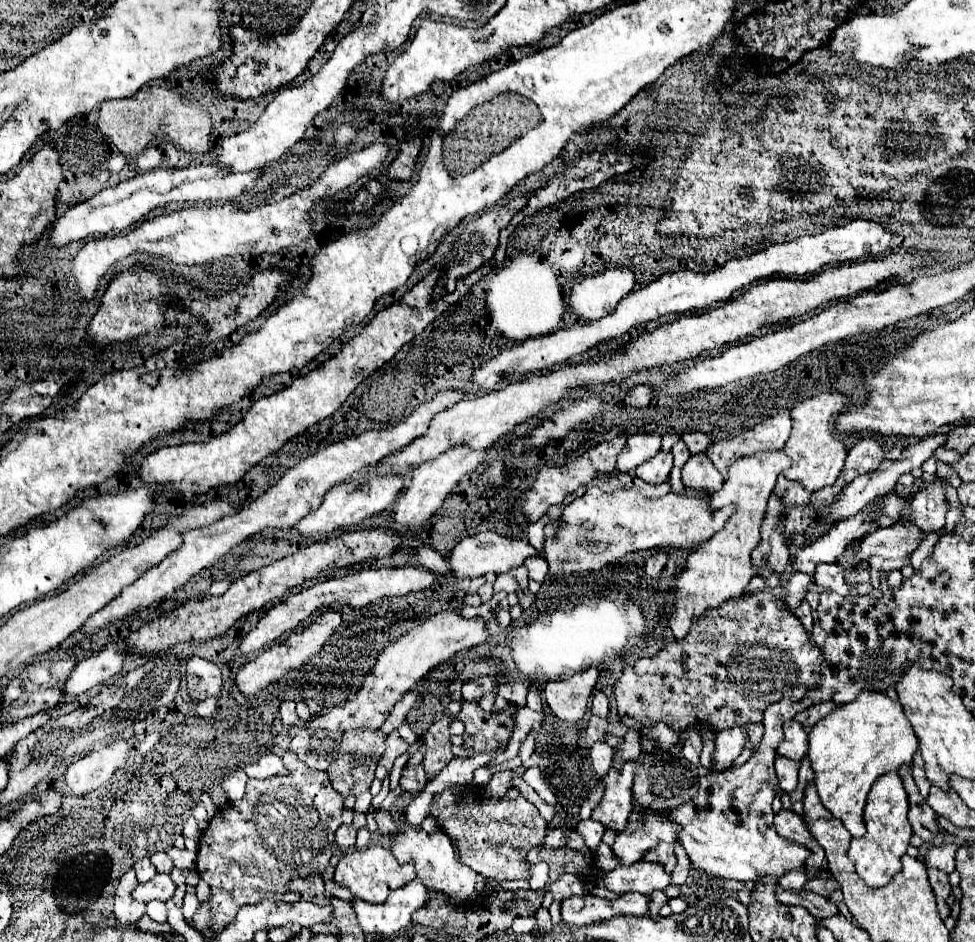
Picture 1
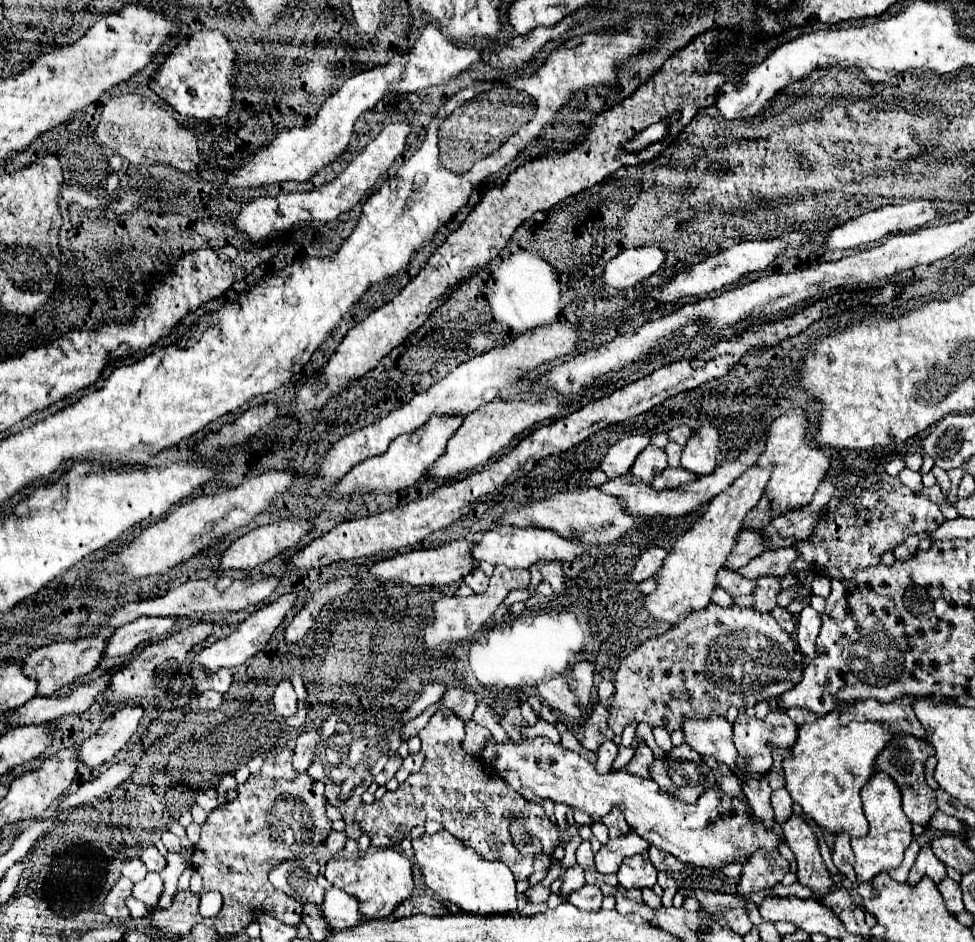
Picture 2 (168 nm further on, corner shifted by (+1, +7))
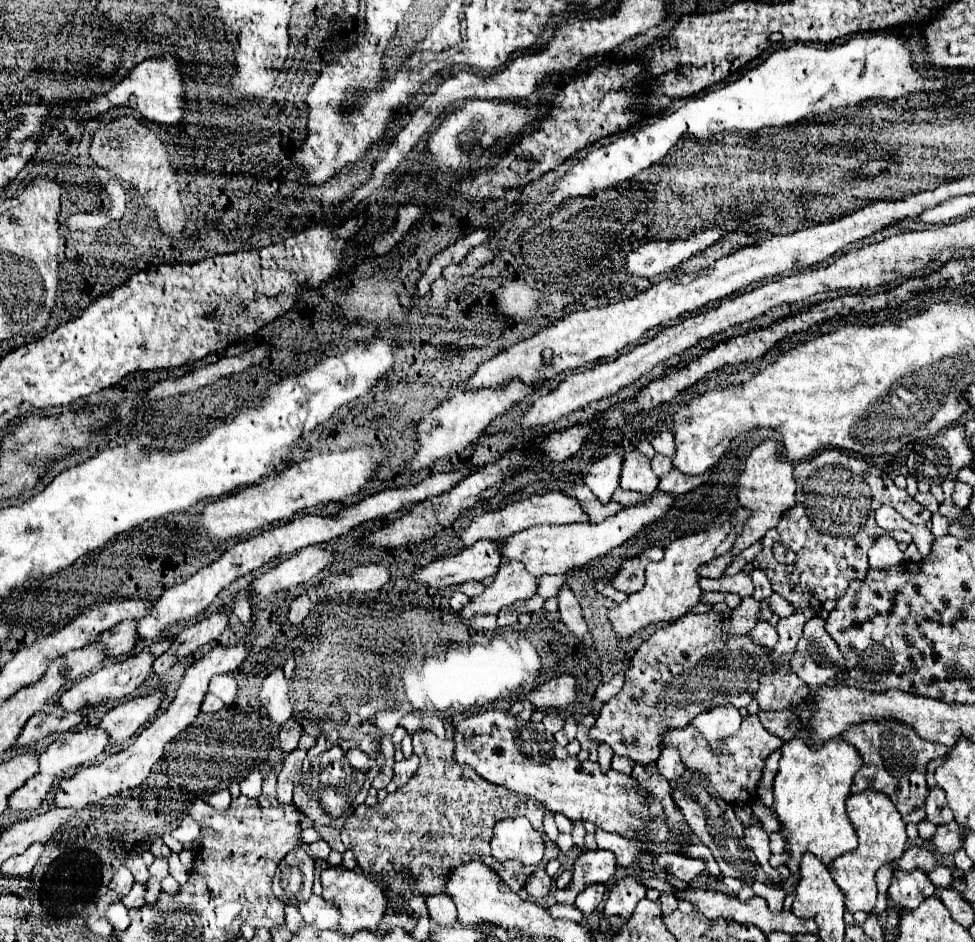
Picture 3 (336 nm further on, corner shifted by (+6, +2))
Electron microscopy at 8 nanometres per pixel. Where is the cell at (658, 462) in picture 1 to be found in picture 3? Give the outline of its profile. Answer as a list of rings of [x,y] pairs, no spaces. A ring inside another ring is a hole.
[[[640,452],[624,454],[624,466],[620,472],[620,488],[634,490],[650,496],[658,486],[658,478],[650,468],[650,460]]]

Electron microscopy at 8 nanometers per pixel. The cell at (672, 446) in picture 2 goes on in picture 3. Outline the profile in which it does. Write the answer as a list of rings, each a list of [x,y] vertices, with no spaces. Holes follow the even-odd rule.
[[[656,454],[656,456],[652,458],[652,470],[654,470],[654,474],[656,474],[658,478],[666,476],[666,474],[672,470],[672,458],[662,456],[662,454]]]

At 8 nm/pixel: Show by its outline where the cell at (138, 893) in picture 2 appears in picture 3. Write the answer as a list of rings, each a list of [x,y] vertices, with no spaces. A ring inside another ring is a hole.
[[[134,884],[132,890],[130,890],[130,894],[122,898],[124,906],[126,908],[140,908],[140,906],[144,906],[144,892],[146,890],[144,890],[142,884]]]

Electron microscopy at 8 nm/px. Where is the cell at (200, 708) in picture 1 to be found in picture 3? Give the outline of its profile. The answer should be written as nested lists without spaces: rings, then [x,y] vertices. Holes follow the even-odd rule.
[[[206,694],[206,698],[204,698],[204,702],[202,702],[202,712],[206,712],[206,714],[214,713],[216,710],[220,710],[224,706],[224,702],[218,698],[218,696],[214,696],[214,694]]]

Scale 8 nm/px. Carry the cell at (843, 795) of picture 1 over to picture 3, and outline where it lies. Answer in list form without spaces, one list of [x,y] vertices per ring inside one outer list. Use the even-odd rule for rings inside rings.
[[[792,738],[782,746],[780,770],[774,778],[774,804],[772,810],[780,822],[780,834],[786,840],[786,852],[790,860],[786,866],[794,876],[800,874],[802,854],[814,854],[822,864],[830,866],[840,854],[856,850],[858,838],[846,816],[846,798],[850,796],[850,786],[862,758],[848,742],[828,740],[818,748],[810,748],[802,738]],[[818,760],[826,760],[826,790],[818,776]]]

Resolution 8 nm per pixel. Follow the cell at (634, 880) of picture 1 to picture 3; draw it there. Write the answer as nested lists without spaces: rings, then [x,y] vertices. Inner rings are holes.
[[[626,876],[622,880],[618,880],[616,886],[612,886],[608,900],[604,904],[604,918],[610,916],[620,916],[620,918],[630,918],[638,900],[642,900],[646,896],[646,888],[640,884],[638,878]]]

